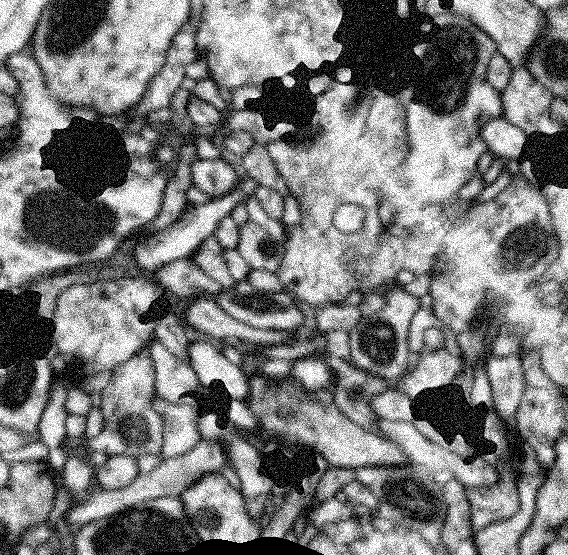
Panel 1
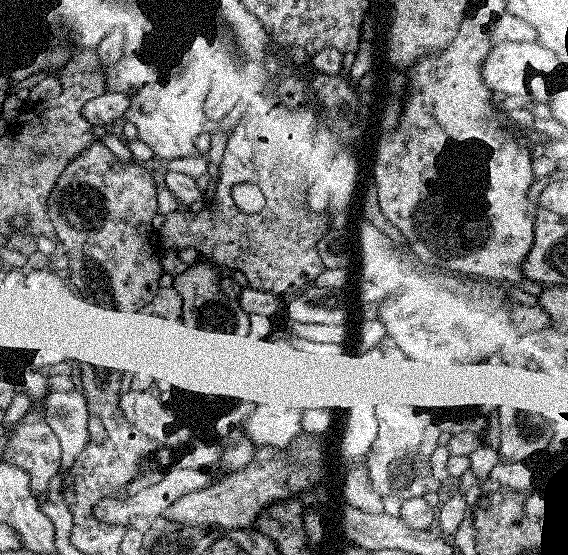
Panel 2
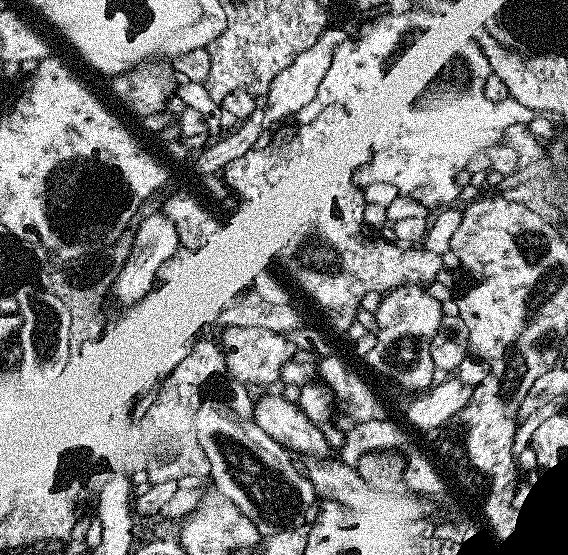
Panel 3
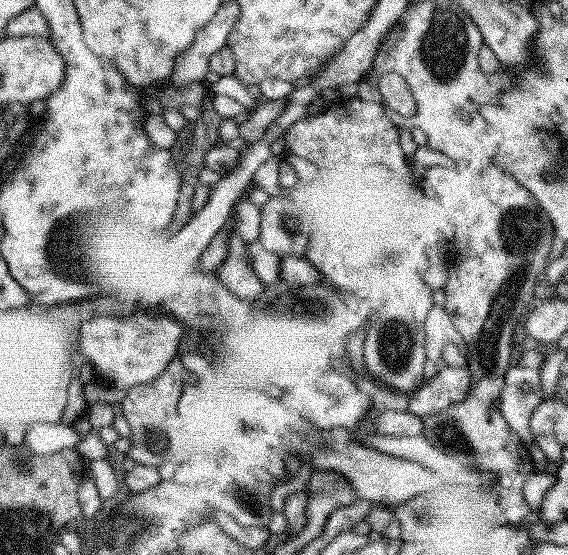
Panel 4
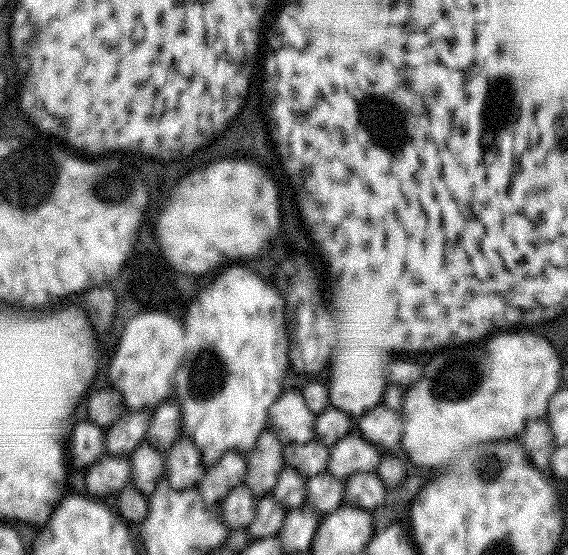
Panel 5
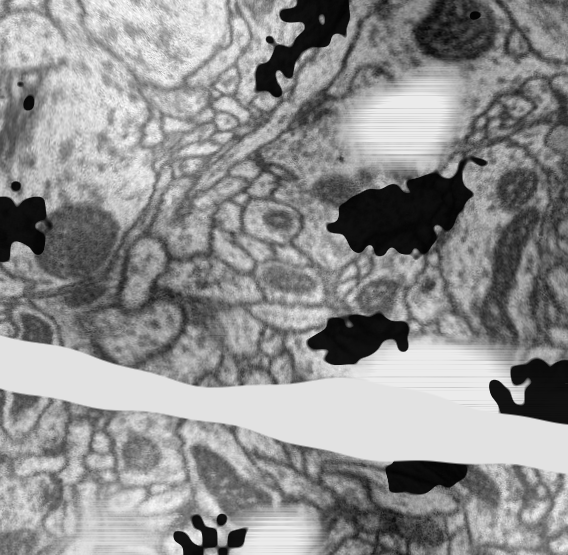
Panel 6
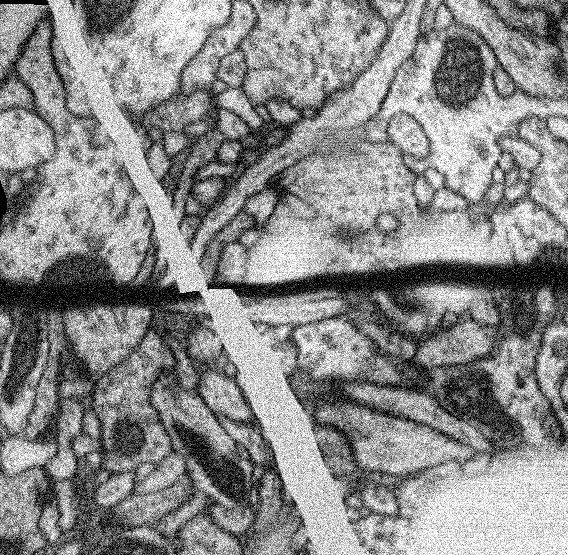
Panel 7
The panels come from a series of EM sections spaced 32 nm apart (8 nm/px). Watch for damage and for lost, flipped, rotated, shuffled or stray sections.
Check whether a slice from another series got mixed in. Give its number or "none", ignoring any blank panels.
5

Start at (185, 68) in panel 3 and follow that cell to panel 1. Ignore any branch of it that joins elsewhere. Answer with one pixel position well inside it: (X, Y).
(196, 70)

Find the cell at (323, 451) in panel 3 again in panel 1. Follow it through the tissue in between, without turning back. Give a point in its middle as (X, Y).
(215, 372)

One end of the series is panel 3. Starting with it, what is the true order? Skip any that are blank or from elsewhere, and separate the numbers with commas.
3, 6, 7, 4, 2, 1

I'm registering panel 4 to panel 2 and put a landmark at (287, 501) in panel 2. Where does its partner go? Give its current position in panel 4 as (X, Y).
(320, 476)

